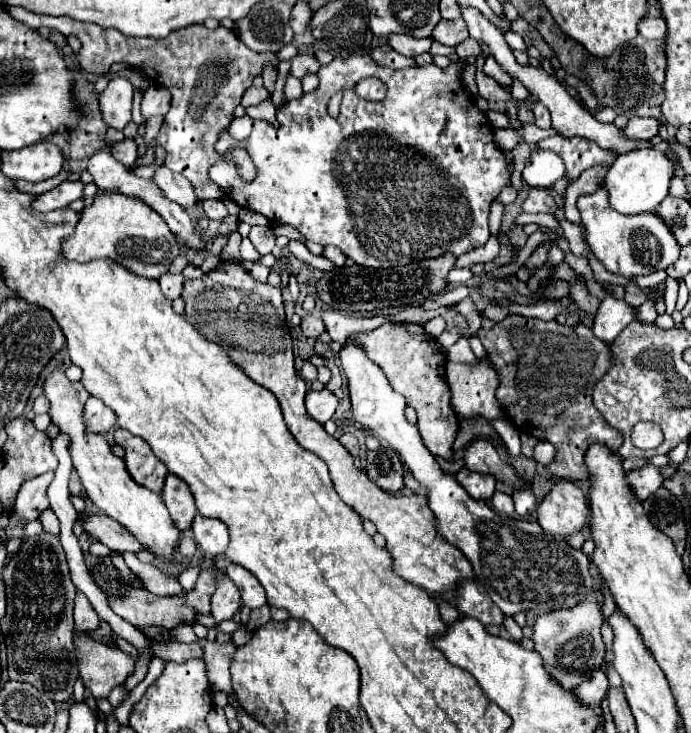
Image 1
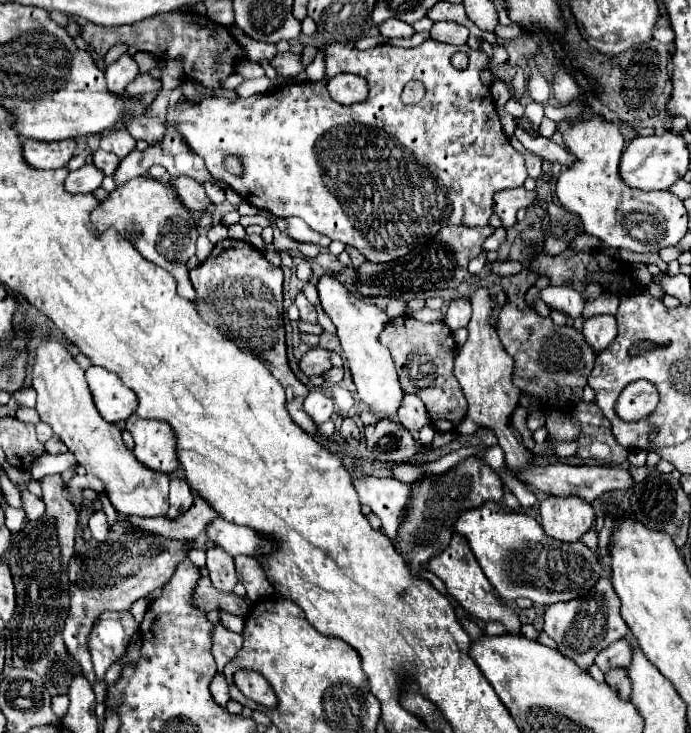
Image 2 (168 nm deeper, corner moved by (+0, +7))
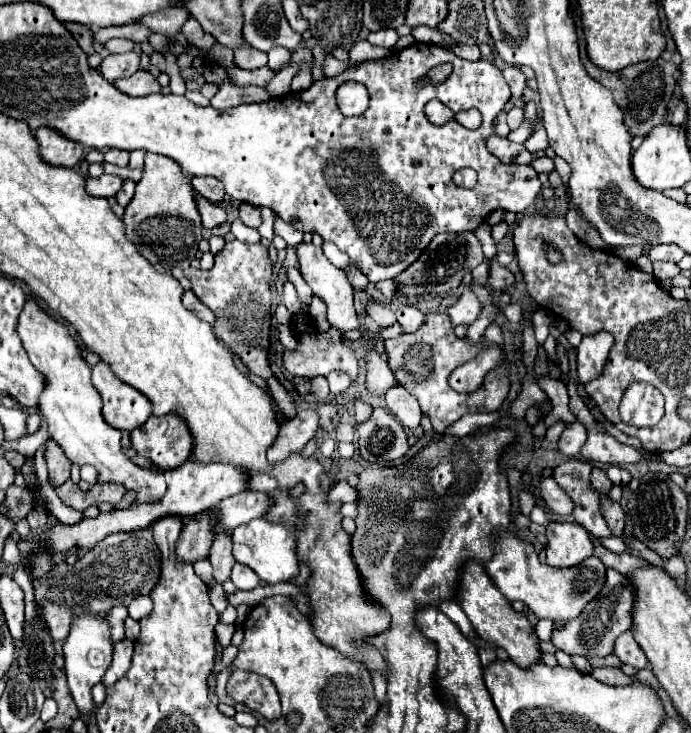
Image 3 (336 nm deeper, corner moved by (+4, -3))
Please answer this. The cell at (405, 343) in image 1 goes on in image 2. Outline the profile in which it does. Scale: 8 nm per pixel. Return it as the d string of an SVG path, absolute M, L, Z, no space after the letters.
M399 316L385 326L379 338L381 344L387 346L393 354L401 388L409 394L419 396L425 402L431 424L439 432L455 430L457 422L461 422L467 414L467 400L461 392L457 378L453 376L453 358L455 358L457 344L445 320L423 324L409 316Z

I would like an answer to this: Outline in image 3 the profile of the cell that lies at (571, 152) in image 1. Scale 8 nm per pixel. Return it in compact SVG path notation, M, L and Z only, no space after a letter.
M493 134L487 140L487 148L505 164L531 164L533 162L533 154L523 144L515 144L509 138L501 138Z

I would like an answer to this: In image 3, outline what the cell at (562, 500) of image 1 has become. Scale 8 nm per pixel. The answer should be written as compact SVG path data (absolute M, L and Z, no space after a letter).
M551 522L547 526L545 556L549 566L575 566L593 554L589 532L575 522Z

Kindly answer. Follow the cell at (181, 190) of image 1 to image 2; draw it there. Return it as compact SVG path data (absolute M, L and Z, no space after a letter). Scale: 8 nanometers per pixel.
M177 178L177 180L171 180L171 184L177 190L177 196L181 198L181 202L185 202L185 206L191 212L205 212L205 210L209 210L211 200L207 198L201 182L191 180L191 178Z

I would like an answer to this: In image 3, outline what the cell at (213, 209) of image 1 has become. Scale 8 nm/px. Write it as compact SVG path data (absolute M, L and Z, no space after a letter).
M195 176L195 178L191 178L191 184L193 184L195 192L201 194L203 198L207 198L209 202L213 202L213 204L221 204L223 202L225 192L223 192L223 184L219 180Z

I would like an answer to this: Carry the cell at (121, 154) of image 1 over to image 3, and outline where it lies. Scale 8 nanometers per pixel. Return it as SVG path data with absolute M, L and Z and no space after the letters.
M107 150L105 152L105 162L109 164L117 164L117 166L127 166L129 164L129 152L121 152L121 150Z

